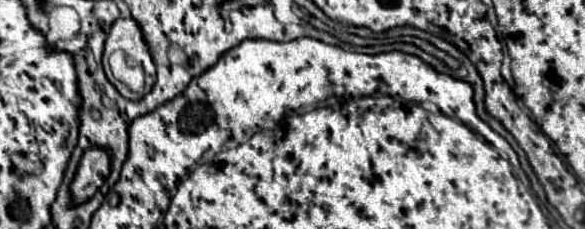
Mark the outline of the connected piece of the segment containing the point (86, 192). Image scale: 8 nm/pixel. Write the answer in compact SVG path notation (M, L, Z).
M100 147L88 149L78 165L74 181L70 183L72 205L86 203L104 183L110 173L110 153Z

